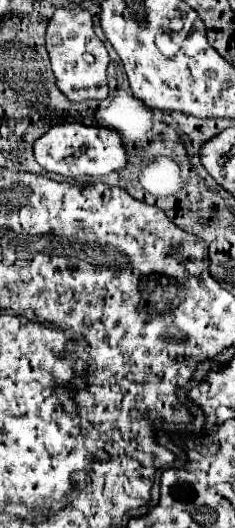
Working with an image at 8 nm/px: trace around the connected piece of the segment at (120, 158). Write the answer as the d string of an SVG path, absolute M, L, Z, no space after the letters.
M59 123L53 125L43 137L39 137L33 145L35 161L51 173L63 177L77 177L77 175L109 175L117 169L123 169L127 163L127 153L121 143L117 131L105 127L87 127L83 123Z

